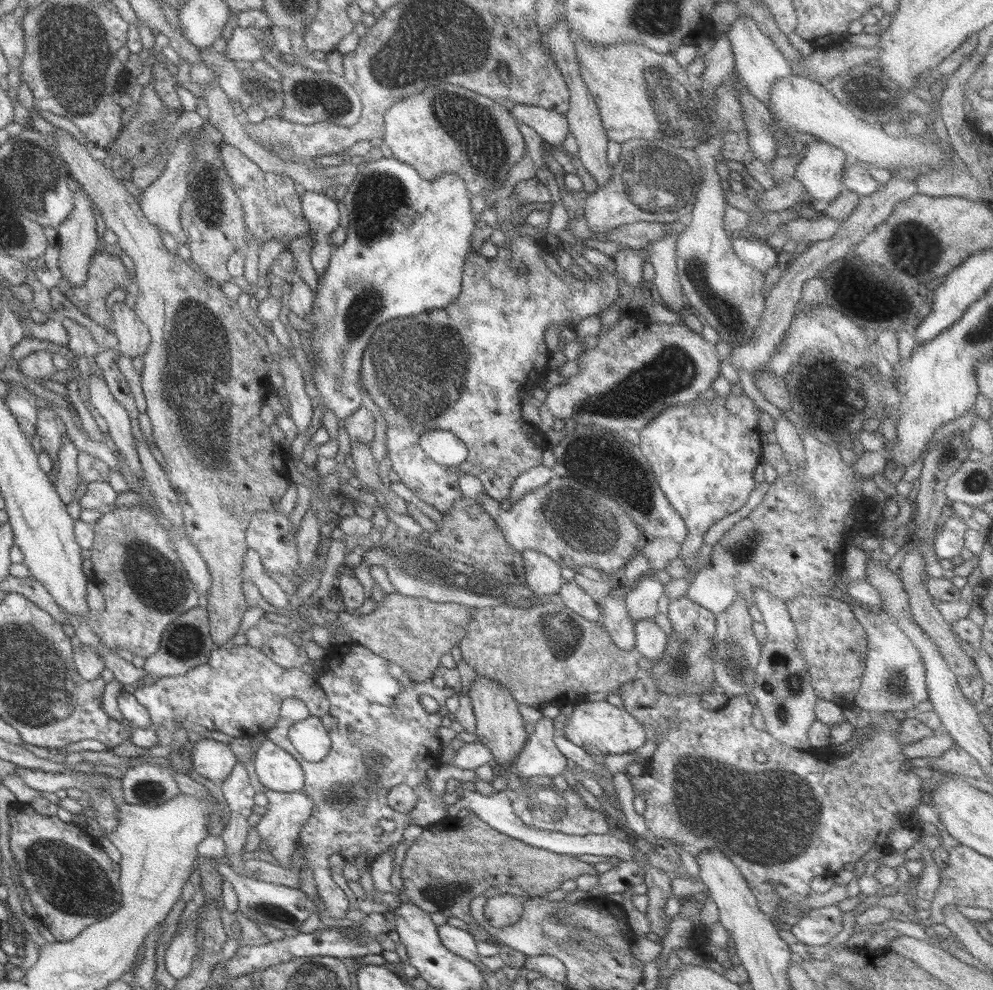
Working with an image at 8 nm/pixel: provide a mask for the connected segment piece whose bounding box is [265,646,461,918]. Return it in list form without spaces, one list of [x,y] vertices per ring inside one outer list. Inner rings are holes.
[[[347,646],[337,648],[337,656],[341,656],[341,664],[337,670],[325,668],[319,676],[315,676],[322,693],[328,700],[328,712],[319,718],[324,726],[330,748],[327,755],[317,763],[306,762],[294,753],[294,749],[288,742],[287,731],[293,724],[302,722],[308,717],[307,708],[298,700],[285,699],[281,702],[278,720],[273,729],[266,732],[268,742],[285,750],[296,762],[300,764],[303,774],[302,791],[312,802],[312,814],[298,833],[297,848],[303,862],[301,869],[309,868],[313,876],[316,892],[321,902],[323,913],[332,918],[345,918],[349,909],[347,898],[343,891],[331,880],[329,872],[328,856],[333,853],[340,854],[345,862],[352,864],[358,874],[363,871],[369,872],[369,866],[374,858],[379,857],[388,846],[396,846],[402,840],[403,830],[410,825],[426,828],[427,825],[436,823],[446,817],[447,804],[440,798],[435,798],[429,792],[427,784],[427,773],[429,769],[439,765],[441,741],[437,736],[440,721],[448,712],[444,706],[444,700],[448,697],[459,696],[461,689],[460,677],[457,669],[447,669],[438,666],[439,678],[443,680],[443,688],[434,688],[428,684],[412,687],[406,675],[401,672],[397,665],[386,661],[384,658],[371,653],[367,648],[361,646],[357,654],[347,654]],[[419,696],[429,696],[439,705],[439,710],[429,714],[421,708]],[[397,784],[406,784],[412,788],[417,796],[414,812],[400,814],[387,806],[387,791]],[[379,820],[391,820],[393,832],[383,832],[379,827]]]

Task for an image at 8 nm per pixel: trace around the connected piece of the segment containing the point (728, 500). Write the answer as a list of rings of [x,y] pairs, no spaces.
[[[728,393],[711,400],[697,402],[694,399],[687,404],[665,408],[638,432],[638,449],[649,463],[655,483],[671,508],[679,514],[687,530],[680,544],[679,559],[695,556],[702,546],[707,528],[723,516],[739,510],[755,488],[753,473],[761,461],[762,447],[757,426],[759,411],[745,394]]]

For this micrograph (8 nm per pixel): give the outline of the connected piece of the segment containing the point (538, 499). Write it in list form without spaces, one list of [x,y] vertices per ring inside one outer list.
[[[555,474],[543,484],[531,492],[525,492],[523,497],[517,499],[508,510],[499,507],[498,501],[489,496],[479,496],[478,504],[497,523],[497,528],[505,539],[505,543],[511,549],[521,554],[523,550],[534,550],[539,554],[551,558],[560,568],[575,570],[577,566],[589,566],[598,572],[605,572],[610,576],[621,568],[630,558],[634,558],[642,540],[640,530],[625,511],[613,502],[613,499],[598,494],[585,486],[577,484],[568,478],[561,478]]]

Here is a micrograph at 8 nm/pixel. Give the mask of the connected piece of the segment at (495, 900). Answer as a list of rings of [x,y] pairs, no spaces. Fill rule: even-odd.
[[[499,893],[485,901],[483,916],[489,926],[501,928],[518,920],[523,908],[523,897],[519,894]]]

